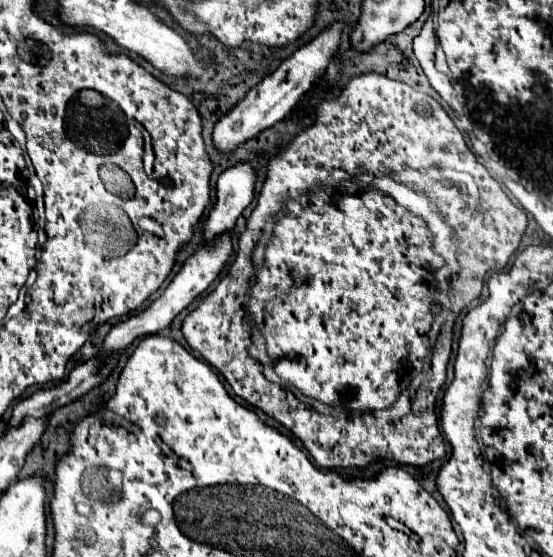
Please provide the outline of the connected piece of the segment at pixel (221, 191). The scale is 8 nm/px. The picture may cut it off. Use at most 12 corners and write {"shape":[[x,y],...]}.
{"shape":[[248,163],[216,181],[216,205],[202,225],[202,243],[230,231],[254,197]]}

